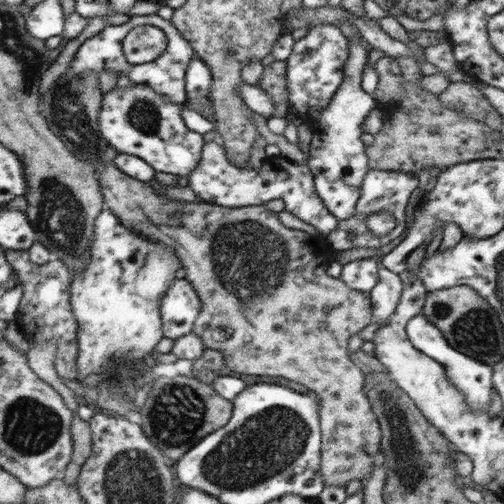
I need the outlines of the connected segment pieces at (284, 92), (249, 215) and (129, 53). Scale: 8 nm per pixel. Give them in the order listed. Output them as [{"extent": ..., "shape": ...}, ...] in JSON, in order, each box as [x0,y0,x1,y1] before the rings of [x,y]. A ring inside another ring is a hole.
[{"extent":[258,61,289,116],"shape":[[[273,61],[264,67],[258,86],[270,94],[270,100],[274,102],[274,116],[287,115],[289,108],[288,86],[286,86],[286,61]]]},{"extent":[96,164,382,488],"shape":[[[108,164],[96,173],[101,185],[101,194],[105,201],[106,209],[111,211],[120,219],[127,228],[138,231],[145,238],[159,242],[165,248],[174,249],[174,253],[178,255],[180,268],[186,269],[184,279],[190,281],[196,293],[199,294],[202,302],[202,311],[193,322],[192,331],[202,339],[205,348],[222,351],[222,355],[226,357],[226,365],[236,373],[250,374],[250,376],[282,376],[288,380],[294,380],[302,386],[306,386],[320,397],[320,432],[321,432],[321,474],[324,487],[326,486],[342,486],[345,488],[350,480],[361,480],[365,485],[369,478],[372,478],[372,468],[374,468],[374,456],[380,450],[382,433],[380,432],[380,423],[376,415],[373,415],[372,405],[369,405],[368,397],[364,393],[364,373],[358,368],[354,362],[350,360],[350,351],[348,349],[348,339],[366,328],[368,324],[374,322],[372,313],[372,302],[370,291],[358,291],[350,289],[340,278],[334,278],[326,273],[329,266],[329,258],[334,253],[327,241],[320,236],[311,236],[302,230],[292,230],[282,225],[278,219],[278,215],[268,210],[265,205],[258,206],[242,206],[239,208],[224,208],[210,203],[178,203],[166,201],[165,197],[158,195],[150,185],[135,180],[126,174],[123,174],[118,167]],[[280,312],[296,312],[294,316],[284,316]],[[294,324],[302,324],[304,330],[284,330],[284,328],[294,328]]]},{"extent":[123,26,167,64],"shape":[[[157,26],[132,28],[123,40],[124,57],[132,64],[151,63],[158,59],[167,47],[167,38]]]}]

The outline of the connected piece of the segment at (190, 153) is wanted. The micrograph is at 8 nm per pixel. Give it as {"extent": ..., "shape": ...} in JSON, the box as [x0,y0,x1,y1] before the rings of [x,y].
{"extent":[98,83,204,177],"shape":[[[132,83],[128,88],[115,87],[104,95],[98,113],[99,132],[120,154],[132,154],[156,172],[188,177],[202,158],[204,139],[190,130],[182,119],[183,104],[174,103],[148,85]]]}

